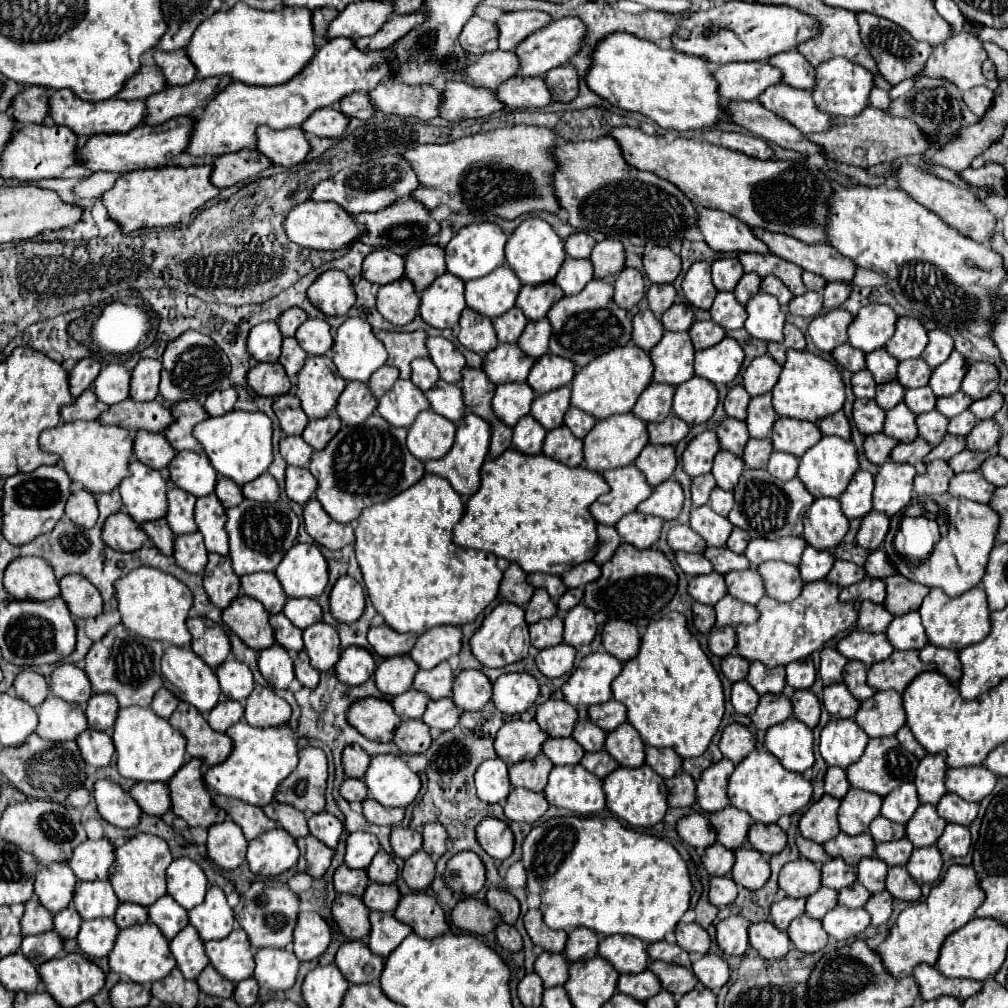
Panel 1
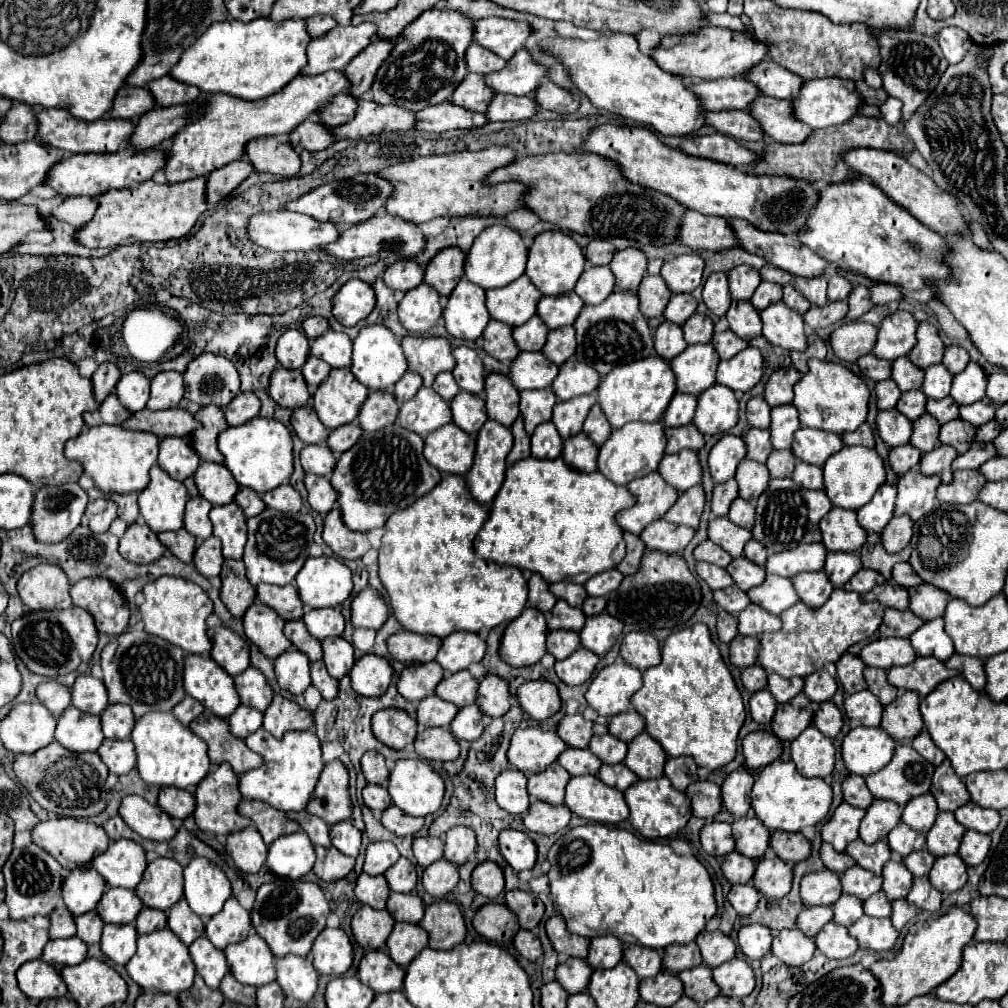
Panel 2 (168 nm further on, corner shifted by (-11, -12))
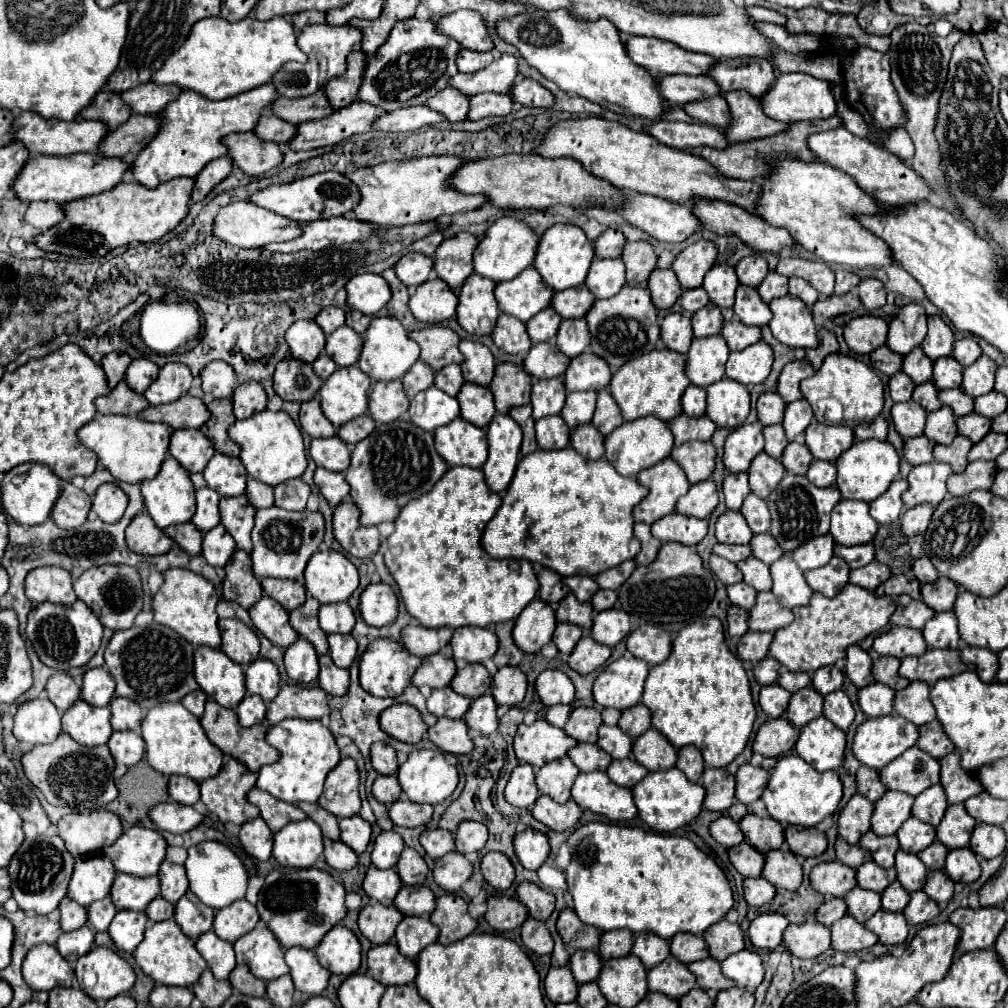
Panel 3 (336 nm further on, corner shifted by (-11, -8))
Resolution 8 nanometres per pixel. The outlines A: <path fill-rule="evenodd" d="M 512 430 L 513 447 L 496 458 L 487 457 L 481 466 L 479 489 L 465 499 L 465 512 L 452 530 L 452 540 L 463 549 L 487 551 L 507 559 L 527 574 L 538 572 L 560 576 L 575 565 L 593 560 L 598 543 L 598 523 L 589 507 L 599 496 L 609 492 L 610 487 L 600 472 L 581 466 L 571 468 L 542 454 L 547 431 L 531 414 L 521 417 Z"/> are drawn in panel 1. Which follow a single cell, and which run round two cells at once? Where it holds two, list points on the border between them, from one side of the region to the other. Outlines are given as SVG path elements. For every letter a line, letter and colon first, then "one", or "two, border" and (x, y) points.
A: two, border (513, 448), (525, 454), (541, 454)

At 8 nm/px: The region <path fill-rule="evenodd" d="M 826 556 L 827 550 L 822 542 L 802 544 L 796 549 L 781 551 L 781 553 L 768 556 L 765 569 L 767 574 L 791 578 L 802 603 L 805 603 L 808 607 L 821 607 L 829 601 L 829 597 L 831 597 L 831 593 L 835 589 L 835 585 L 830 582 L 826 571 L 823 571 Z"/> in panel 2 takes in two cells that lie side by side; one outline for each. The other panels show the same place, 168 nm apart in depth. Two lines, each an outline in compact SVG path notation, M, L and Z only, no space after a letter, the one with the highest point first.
M822 542L802 544L796 549L768 556L765 569L767 574L792 578L800 572L823 570L826 556L827 550Z
M826 571L800 572L791 578L800 601L808 607L821 607L829 601L835 585L830 582Z

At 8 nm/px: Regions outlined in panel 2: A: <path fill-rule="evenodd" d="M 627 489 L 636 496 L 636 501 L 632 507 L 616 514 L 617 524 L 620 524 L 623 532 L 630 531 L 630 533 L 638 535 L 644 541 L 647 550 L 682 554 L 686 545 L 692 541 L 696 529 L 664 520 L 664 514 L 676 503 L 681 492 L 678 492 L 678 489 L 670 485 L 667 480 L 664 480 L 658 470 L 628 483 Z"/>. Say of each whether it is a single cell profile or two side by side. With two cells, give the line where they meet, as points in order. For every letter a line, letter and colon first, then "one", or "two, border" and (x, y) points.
A: two, border (663, 518), (657, 518), (650, 522), (639, 533), (639, 536)

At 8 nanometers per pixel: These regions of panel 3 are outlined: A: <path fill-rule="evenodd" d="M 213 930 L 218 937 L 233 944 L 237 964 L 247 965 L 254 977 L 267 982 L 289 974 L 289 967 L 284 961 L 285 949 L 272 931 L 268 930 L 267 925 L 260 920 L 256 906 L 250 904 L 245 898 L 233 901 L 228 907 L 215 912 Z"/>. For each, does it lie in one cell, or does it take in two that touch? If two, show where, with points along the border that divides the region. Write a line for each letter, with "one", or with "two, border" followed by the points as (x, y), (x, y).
A: two, border (259, 919), (253, 928), (240, 936), (233, 944)

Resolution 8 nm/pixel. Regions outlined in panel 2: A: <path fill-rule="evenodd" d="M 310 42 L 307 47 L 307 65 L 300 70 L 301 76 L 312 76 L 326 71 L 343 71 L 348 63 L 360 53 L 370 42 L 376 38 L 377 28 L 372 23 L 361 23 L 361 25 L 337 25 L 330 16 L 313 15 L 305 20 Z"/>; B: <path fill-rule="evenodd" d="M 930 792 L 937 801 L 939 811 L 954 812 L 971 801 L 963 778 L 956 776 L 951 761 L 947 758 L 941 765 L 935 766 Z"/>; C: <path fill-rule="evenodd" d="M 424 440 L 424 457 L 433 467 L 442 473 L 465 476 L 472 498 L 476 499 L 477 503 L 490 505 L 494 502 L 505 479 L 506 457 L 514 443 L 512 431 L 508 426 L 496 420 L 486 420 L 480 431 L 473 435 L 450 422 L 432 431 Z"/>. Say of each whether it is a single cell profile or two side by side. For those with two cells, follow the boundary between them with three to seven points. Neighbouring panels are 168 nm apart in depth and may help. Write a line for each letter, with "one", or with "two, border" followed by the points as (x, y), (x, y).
A: two, border (337, 26), (323, 33), (310, 38)
B: one
C: two, border (475, 435), (474, 456), (471, 466), (465, 475)

